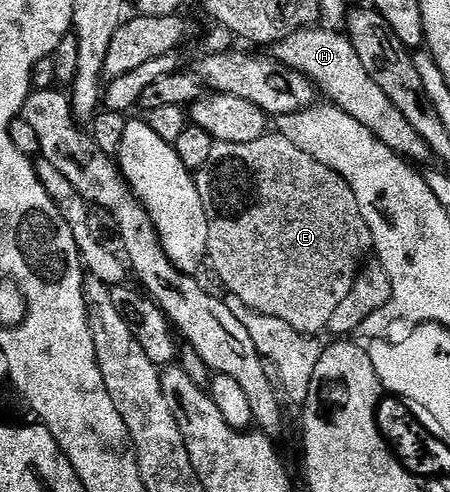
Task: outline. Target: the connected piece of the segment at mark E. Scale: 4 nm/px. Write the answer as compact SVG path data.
M266 133L247 145L214 142L207 165L195 178L207 217L207 259L213 262L224 290L252 311L287 321L301 335L313 337L316 331L324 332L331 315L350 293L373 245L371 229L359 213L351 185L279 133Z

